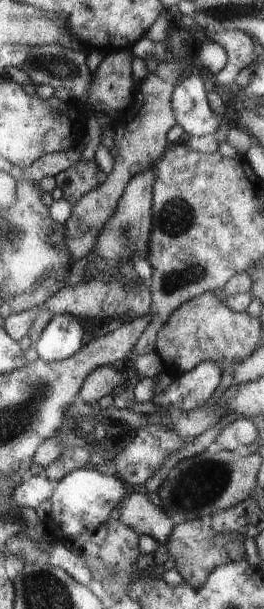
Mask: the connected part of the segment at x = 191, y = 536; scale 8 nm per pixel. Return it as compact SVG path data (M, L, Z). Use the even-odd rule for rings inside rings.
M194 518L176 524L163 546L169 559L174 560L174 568L181 575L182 582L198 587L213 567L245 557L242 545L244 539L242 534L236 532L217 534L199 518Z

